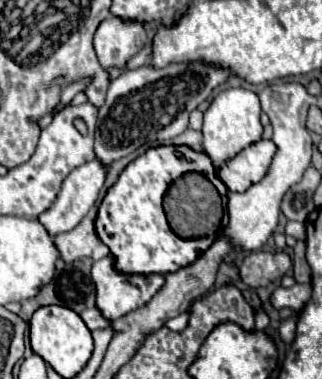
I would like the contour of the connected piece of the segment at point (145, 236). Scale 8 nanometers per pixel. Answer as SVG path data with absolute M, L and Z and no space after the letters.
M158 146L130 162L116 184L106 192L98 216L96 234L110 248L116 268L124 274L170 274L186 264L192 264L200 252L210 246L210 238L182 240L178 238L164 216L162 196L168 186L186 172L214 174L214 166L206 154L198 154L188 146Z

